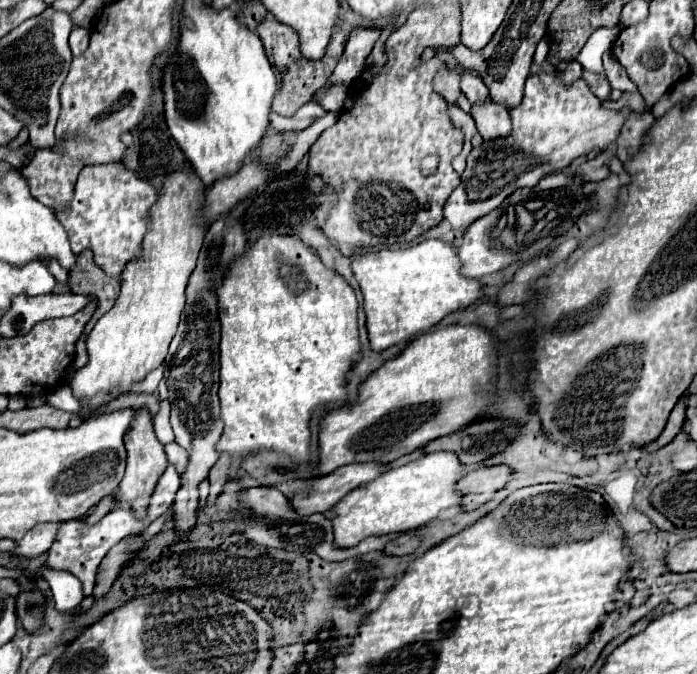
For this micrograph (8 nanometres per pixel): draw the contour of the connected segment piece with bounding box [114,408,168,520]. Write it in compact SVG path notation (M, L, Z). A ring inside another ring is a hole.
M140 408L140 412L136 412L136 420L134 420L132 428L128 430L128 434L124 436L124 442L126 442L126 450L128 450L128 464L126 464L126 474L114 492L114 500L116 500L116 506L128 504L132 508L132 514L138 520L144 520L146 512L148 512L150 496L152 496L160 476L164 474L164 468L168 466L164 446L158 442L156 434L154 434L152 418L150 418L148 410Z

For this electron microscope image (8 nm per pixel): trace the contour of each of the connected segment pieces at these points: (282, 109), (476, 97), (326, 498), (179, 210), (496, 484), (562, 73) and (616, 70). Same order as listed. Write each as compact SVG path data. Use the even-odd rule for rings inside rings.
M268 14L268 18L258 26L258 36L264 44L264 50L266 50L266 56L268 56L268 62L272 64L272 68L276 70L276 76L278 76L278 82L280 82L280 88L276 92L276 98L274 98L274 112L280 114L280 116L294 116L294 112L298 110L298 106L306 104L310 100L310 96L328 80L332 68L336 68L342 52L344 52L344 44L346 44L346 36L340 28L334 30L332 34L332 40L326 48L326 54L322 60L318 62L312 62L308 58L304 58L300 54L300 40L298 40L298 34L280 24L274 16Z
M462 72L462 92L470 100L470 104L478 104L478 102L484 102L490 98L486 84L470 72Z
M364 462L364 464L340 466L332 474L320 476L314 482L312 492L296 494L290 502L290 506L302 514L324 512L324 510L336 506L348 492L352 492L360 484L374 480L376 476L380 476L386 470L390 470L390 464L386 464L386 462Z
M174 172L164 180L162 194L158 196L156 206L152 208L152 226L148 234L144 236L144 252L130 260L128 266L122 272L122 292L116 300L116 304L96 322L92 332L86 338L88 348L88 362L80 370L76 370L74 378L70 380L70 388L74 398L84 404L92 400L98 394L110 394L118 390L118 394L128 394L130 388L146 378L148 372L162 366L170 340L176 332L176 326L180 322L180 312L184 308L184 290L188 284L188 278L196 266L198 252L202 248L202 240L206 234L206 228L196 224L196 212L204 204L204 184L198 180L196 174L184 174Z
M482 464L476 470L468 472L460 480L460 490L464 492L462 508L474 510L474 508L486 504L488 500L492 500L494 494L508 484L512 474L514 474L514 470L506 464L498 464L498 466L484 466Z
M560 62L556 66L556 80L560 84L568 86L568 84L574 84L576 80L580 80L582 78L582 72L584 70L582 70L582 66L578 62Z
M604 54L604 68L606 68L606 74L608 74L608 82L612 88L618 88L622 92L638 92L636 84L632 84L628 80L628 76L624 74L626 70L614 60L612 54Z

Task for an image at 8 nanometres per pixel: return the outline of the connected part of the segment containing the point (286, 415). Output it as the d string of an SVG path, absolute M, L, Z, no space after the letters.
M266 232L258 242L242 256L236 258L236 262L230 266L228 276L224 278L224 284L218 288L218 310L220 310L220 324L222 324L222 340L220 340L220 418L224 420L224 432L216 444L218 452L230 454L230 468L240 468L242 458L260 452L260 450L274 450L278 454L286 454L296 464L310 464L310 420L314 414L314 408L324 408L330 404L346 404L348 392L346 392L346 376L356 364L356 356L360 354L360 334L358 334L358 302L354 296L354 290L350 284L330 268L318 260L318 256L302 244L298 238L280 234L280 232Z

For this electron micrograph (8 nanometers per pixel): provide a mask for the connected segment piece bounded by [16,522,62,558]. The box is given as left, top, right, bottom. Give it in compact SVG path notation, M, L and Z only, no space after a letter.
M48 522L48 524L38 524L38 526L34 526L34 528L18 542L16 554L30 558L30 556L38 556L38 554L46 552L46 550L54 544L60 526L62 526L62 522Z

